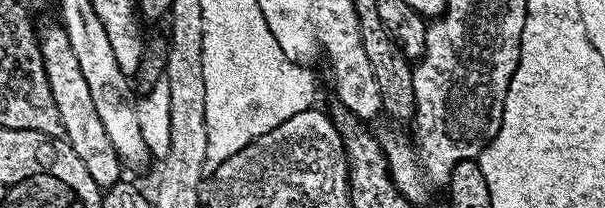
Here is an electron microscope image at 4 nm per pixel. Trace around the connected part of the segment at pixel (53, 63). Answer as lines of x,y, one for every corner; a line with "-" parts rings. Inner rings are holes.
60,25
41,28
38,31
38,48
42,54
48,85
52,89
52,99
56,101
56,109
60,113
65,142
70,144
76,157
84,161
84,169
88,169
92,181
96,181
100,189
113,187
123,178
124,164
104,130
104,121
100,121
100,116
96,113
92,92
88,90
88,81
84,81
84,73
80,73
80,64
70,47
68,33

